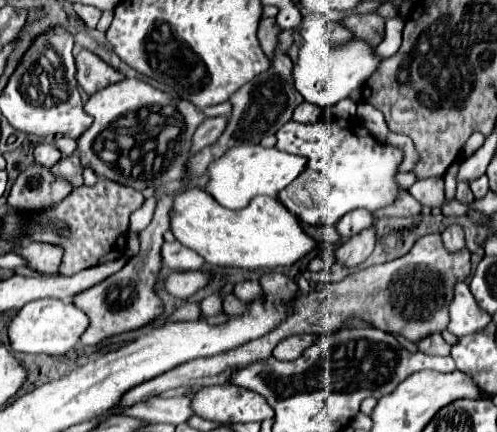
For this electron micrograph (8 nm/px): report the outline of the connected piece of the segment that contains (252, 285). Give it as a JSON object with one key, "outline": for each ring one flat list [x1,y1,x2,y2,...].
{"outline":[[241,282,241,284,237,284,235,288,233,288,233,294,239,298,239,300,243,300,243,302,247,302,247,300,251,300,251,298,257,298,259,294,261,294,261,286,259,286,259,282]]}

